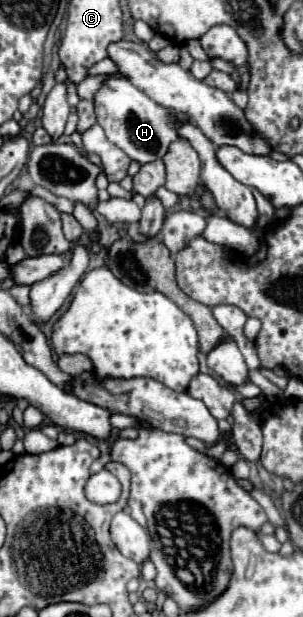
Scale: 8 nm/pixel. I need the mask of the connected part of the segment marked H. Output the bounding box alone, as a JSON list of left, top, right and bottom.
[93,77,179,163]

